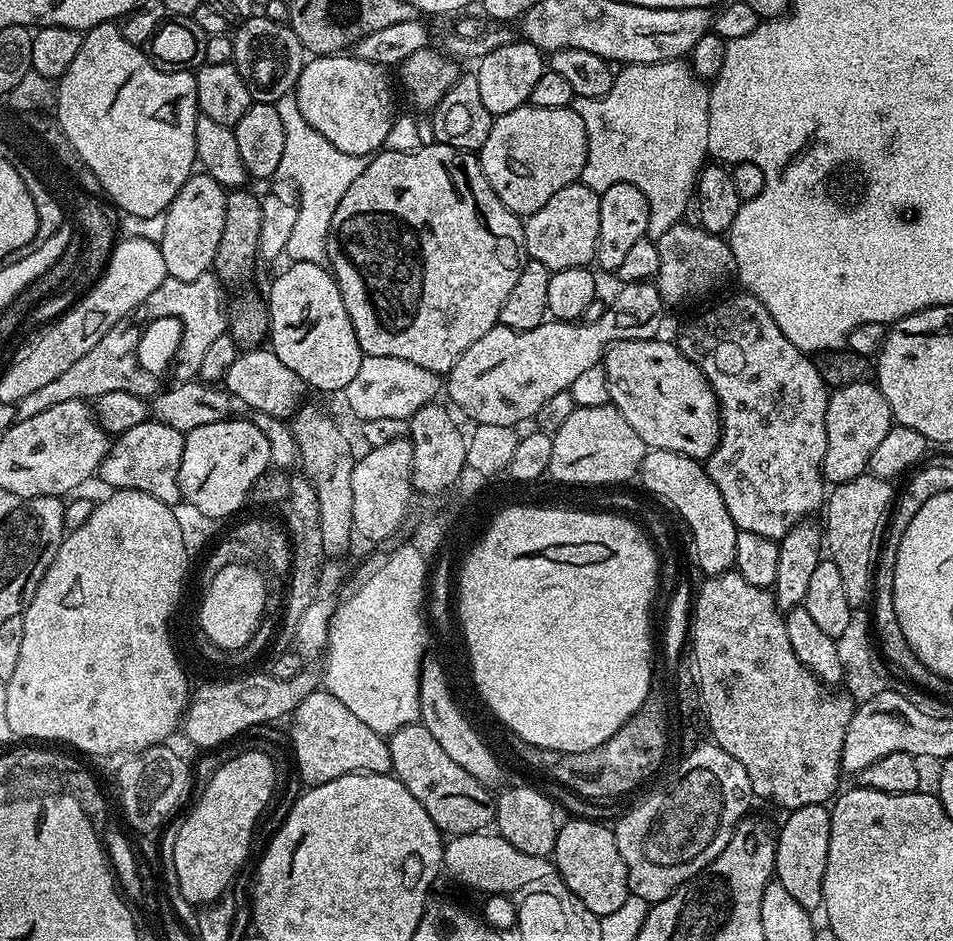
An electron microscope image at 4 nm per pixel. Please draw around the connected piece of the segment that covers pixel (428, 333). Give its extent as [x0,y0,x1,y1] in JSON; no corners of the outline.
[326,142,525,374]

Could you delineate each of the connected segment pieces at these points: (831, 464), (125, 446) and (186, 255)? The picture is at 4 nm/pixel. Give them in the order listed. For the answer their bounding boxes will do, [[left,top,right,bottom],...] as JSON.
[[822,383,894,485],[98,418,183,505],[158,174,228,280]]

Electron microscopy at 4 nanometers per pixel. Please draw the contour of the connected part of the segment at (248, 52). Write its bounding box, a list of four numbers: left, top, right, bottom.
[232,14,306,104]

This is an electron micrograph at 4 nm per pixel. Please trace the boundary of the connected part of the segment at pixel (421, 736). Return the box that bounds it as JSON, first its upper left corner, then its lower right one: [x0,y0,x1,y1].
[386,722,496,837]

